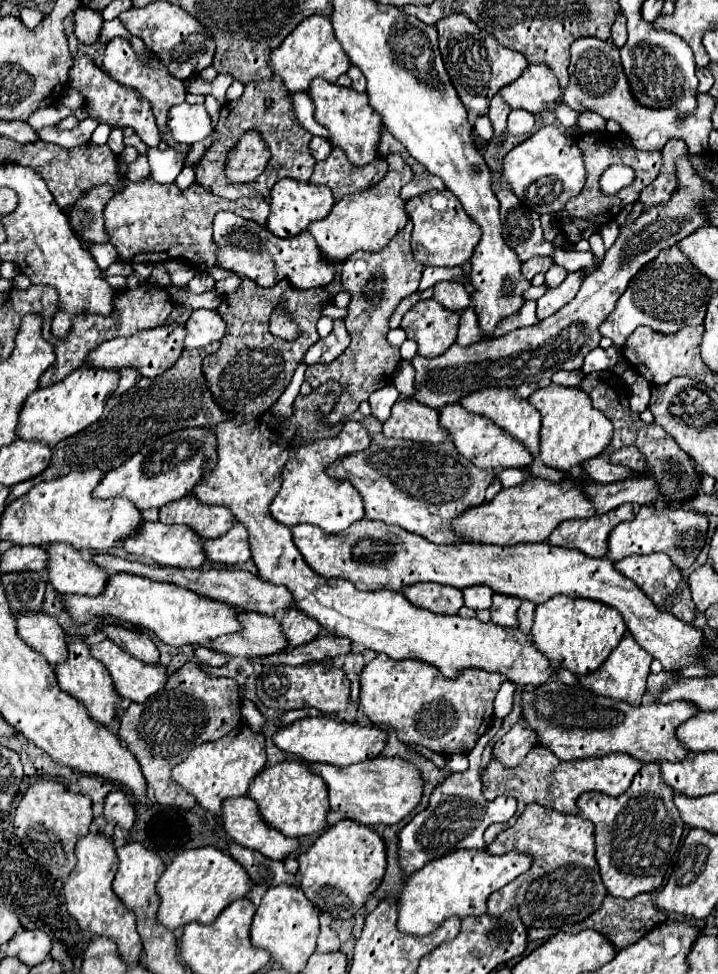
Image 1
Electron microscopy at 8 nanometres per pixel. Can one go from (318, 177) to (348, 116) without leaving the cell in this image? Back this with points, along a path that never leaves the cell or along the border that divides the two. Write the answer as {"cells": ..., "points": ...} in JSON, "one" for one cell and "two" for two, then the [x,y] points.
{"cells":"two","points":[[334,148],[341,148],[345,157],[353,165],[358,166],[368,165],[380,156]]}

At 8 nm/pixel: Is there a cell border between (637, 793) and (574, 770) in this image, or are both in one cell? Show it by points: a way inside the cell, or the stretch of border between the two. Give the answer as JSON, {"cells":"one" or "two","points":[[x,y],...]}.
{"cells":"two","points":[[576,814],[576,802],[583,793],[596,791],[611,797],[618,797],[629,789],[635,775],[639,773],[644,764]]}

